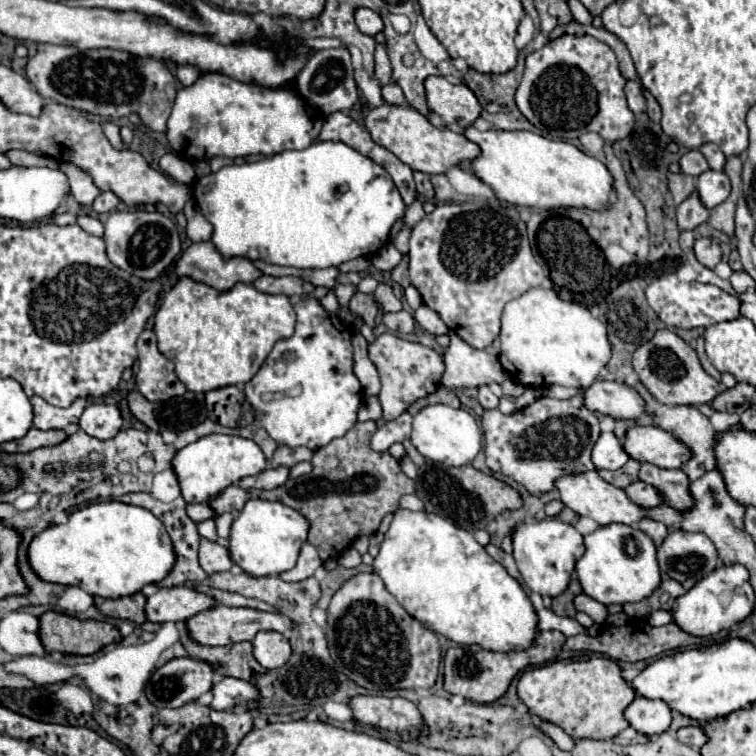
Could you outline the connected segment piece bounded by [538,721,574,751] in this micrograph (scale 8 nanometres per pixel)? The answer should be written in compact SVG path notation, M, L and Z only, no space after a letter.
M540 721L538 723L538 729L544 733L544 735L548 735L562 751L570 751L572 749L572 737L570 735L566 735L560 727L556 727L556 725L552 725L552 723L548 723L548 721Z

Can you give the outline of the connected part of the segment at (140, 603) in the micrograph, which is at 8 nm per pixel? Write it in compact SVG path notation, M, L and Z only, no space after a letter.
M134 593L128 597L118 597L118 599L104 599L104 597L94 597L96 607L106 615L106 617L116 617L116 619L128 619L134 621L136 625L142 625L146 621L146 597L142 593Z

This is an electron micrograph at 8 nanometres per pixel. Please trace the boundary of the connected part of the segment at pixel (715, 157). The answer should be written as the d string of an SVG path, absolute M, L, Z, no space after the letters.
M704 143L698 151L706 157L710 169L714 169L714 171L722 171L722 169L724 169L726 157L724 157L724 153L716 147L716 143Z

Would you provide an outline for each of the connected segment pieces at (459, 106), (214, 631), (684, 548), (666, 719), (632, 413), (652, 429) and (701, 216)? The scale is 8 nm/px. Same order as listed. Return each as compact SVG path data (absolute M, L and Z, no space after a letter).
M432 77L424 85L426 85L426 97L428 97L428 105L430 105L432 113L440 115L444 123L458 125L458 127L468 127L480 117L482 105L466 85L452 85L446 77Z
M218 605L212 611L202 611L200 615L194 615L192 619L186 621L186 631L188 637L204 647L218 647L218 645L230 645L238 641L252 641L258 631L278 631L284 633L286 629L292 627L292 621L280 613L264 613L258 609L236 609L236 607L226 607Z
M672 529L658 549L658 565L676 581L702 579L712 573L720 561L714 543L704 533L686 533Z
M636 697L624 711L626 721L644 735L664 733L672 723L672 709L660 699Z
M596 381L584 391L584 403L590 411L610 415L614 419L638 421L646 413L646 401L626 383Z
M636 425L626 433L624 449L636 461L648 461L662 469L678 469L692 457L692 449L672 433L656 425Z
M694 191L684 203L678 205L676 217L678 217L680 229L696 229L700 223L708 221L710 209L704 207L704 203L700 201L700 195Z

